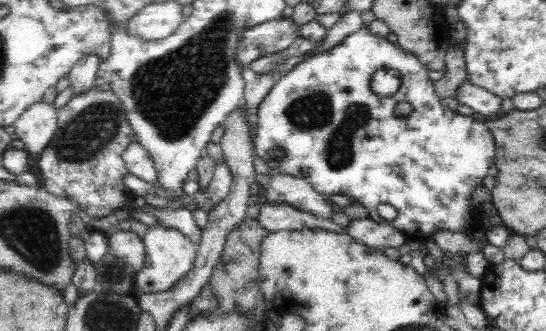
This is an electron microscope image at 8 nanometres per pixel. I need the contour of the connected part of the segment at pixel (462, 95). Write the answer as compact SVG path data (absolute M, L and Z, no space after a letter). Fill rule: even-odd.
M466 80L457 87L455 98L462 105L472 107L475 112L488 116L500 111L502 98L494 93L486 90L486 88L478 87L476 84Z

